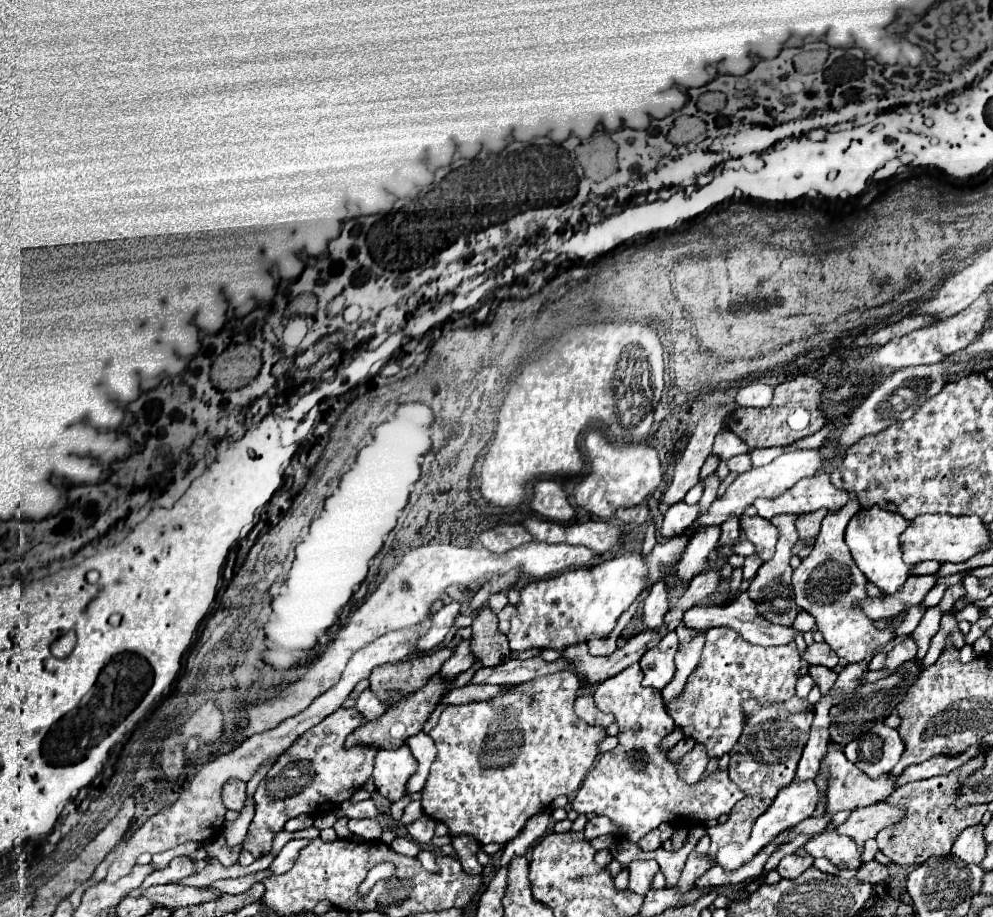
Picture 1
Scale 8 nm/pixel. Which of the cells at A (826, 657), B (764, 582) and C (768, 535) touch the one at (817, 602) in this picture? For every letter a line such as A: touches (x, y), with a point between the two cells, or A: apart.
A: touches (832, 648)
B: touches (793, 592)
C: apart

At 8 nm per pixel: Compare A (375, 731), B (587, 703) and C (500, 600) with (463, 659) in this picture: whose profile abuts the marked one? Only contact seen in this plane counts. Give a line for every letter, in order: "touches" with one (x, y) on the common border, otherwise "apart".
A: touches (442, 679)
B: apart
C: apart

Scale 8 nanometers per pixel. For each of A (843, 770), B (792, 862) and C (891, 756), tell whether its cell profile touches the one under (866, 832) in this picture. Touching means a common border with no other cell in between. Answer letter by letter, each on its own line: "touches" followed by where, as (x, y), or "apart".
A: touches (866, 806)
B: apart
C: apart

